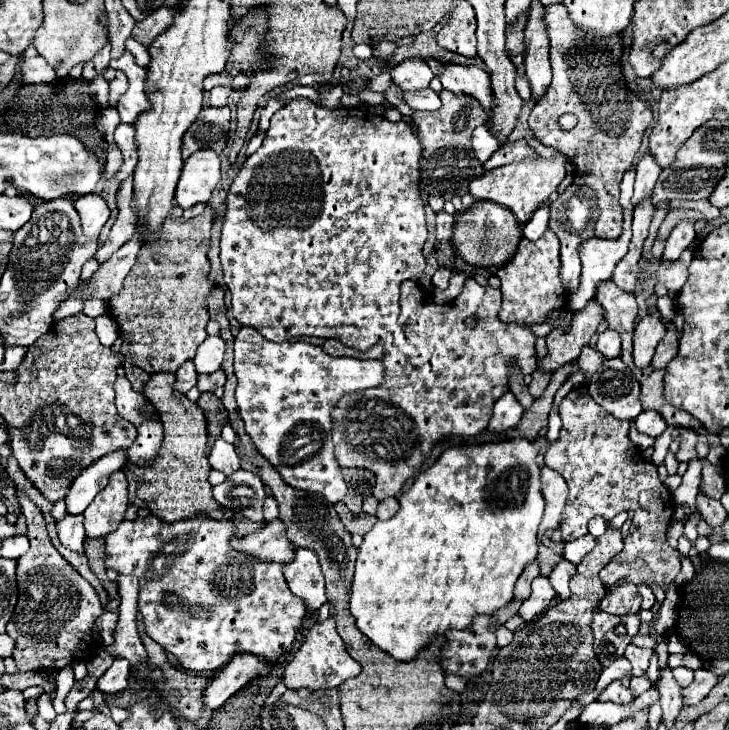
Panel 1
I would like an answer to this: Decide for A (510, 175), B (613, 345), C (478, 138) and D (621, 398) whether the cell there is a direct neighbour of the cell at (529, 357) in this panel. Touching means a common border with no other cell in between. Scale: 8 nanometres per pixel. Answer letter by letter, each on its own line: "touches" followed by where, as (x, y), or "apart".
A: apart
B: apart
C: apart
D: apart

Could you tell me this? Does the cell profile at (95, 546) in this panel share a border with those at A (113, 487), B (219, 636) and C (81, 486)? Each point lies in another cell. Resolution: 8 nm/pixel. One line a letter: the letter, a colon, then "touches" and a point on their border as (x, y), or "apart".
A: touches (95, 537)
B: touches (103, 555)
C: apart

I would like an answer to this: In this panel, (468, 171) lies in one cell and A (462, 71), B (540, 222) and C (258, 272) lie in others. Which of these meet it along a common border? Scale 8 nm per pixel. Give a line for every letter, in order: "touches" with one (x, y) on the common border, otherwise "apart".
A: touches (471, 96)
B: apart
C: touches (421, 151)

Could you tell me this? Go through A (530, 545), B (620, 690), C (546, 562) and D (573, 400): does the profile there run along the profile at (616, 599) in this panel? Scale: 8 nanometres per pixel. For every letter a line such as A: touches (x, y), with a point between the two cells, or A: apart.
A: apart
B: apart
C: apart
D: touches (634, 584)

